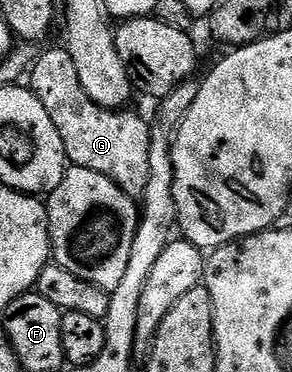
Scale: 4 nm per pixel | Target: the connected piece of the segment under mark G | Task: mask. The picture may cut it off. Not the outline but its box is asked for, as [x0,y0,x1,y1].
[29,45,151,196]

